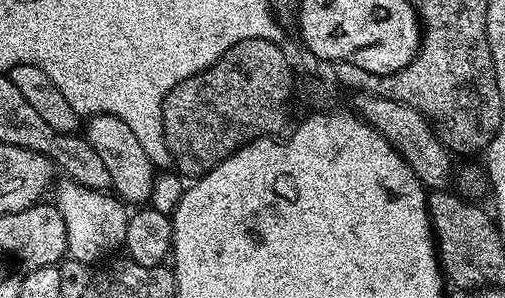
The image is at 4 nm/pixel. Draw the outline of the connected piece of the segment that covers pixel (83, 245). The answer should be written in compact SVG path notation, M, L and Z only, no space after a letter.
M69 179L62 180L54 203L64 219L67 254L85 265L118 250L125 244L129 212L125 204L109 192L86 188Z

